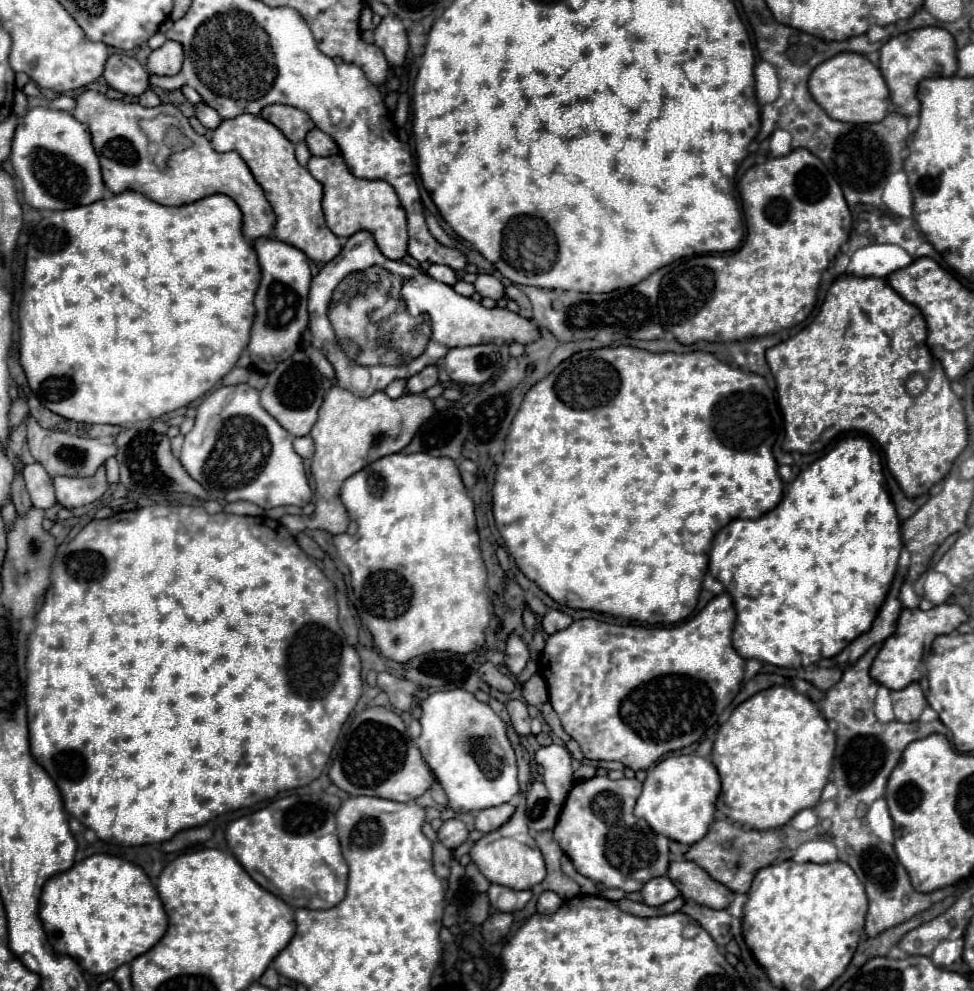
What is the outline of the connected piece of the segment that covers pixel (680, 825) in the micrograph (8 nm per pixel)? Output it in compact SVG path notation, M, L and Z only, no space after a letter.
M671 755L647 771L643 791L635 805L635 815L645 819L653 831L693 845L705 837L715 815L715 801L721 791L717 769L699 755Z

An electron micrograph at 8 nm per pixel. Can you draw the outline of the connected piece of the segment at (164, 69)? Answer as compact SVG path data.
M165 41L147 59L147 71L153 75L177 75L183 63L183 47L177 41Z

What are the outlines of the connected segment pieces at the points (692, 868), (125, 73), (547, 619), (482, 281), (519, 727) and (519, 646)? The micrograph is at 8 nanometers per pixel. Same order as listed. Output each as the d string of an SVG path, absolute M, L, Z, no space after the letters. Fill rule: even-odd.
M673 861L669 865L667 877L677 885L685 899L691 899L699 905L711 909L727 909L733 901L731 891L723 883L711 879L693 861Z
M111 55L103 73L105 81L125 95L141 95L149 89L149 73L133 57Z
M551 611L543 617L543 629L545 629L545 633L551 635L551 633L557 633L559 629L567 629L567 625L571 625L571 621L573 619L567 613Z
M477 275L475 289L481 297L491 297L491 299L501 299L505 293L503 283L499 279L495 279L493 275Z
M511 699L507 703L507 711L509 711L509 717L511 717L511 723L513 723L513 729L519 733L519 735L529 735L531 733L531 717L527 713L527 705L523 701L517 701L517 699Z
M511 635L505 649L505 665L511 671L511 675L519 675L525 669L527 661L529 661L529 651L525 641L517 635Z

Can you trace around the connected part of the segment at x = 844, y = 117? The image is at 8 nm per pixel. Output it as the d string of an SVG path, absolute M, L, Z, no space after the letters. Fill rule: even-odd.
M839 53L817 65L809 77L809 93L831 119L847 123L877 123L891 109L889 89L879 69L859 53Z

